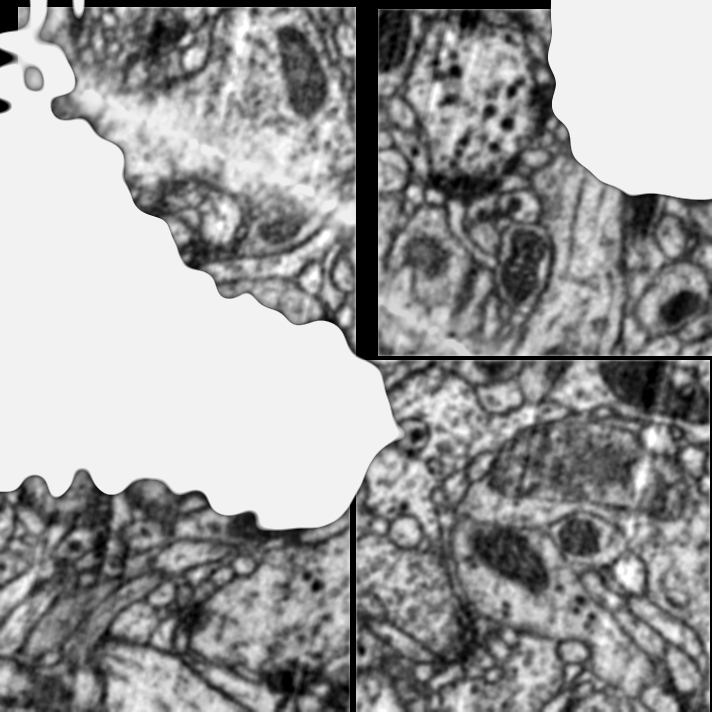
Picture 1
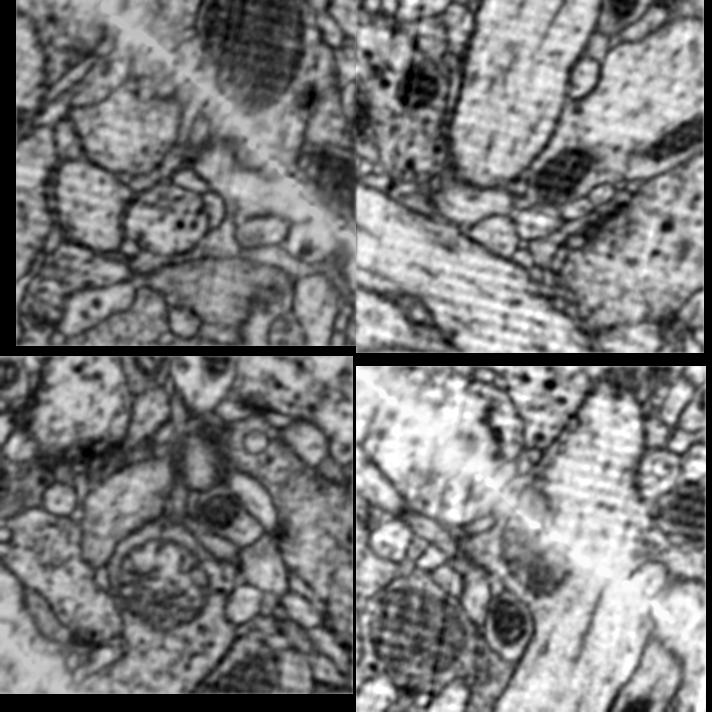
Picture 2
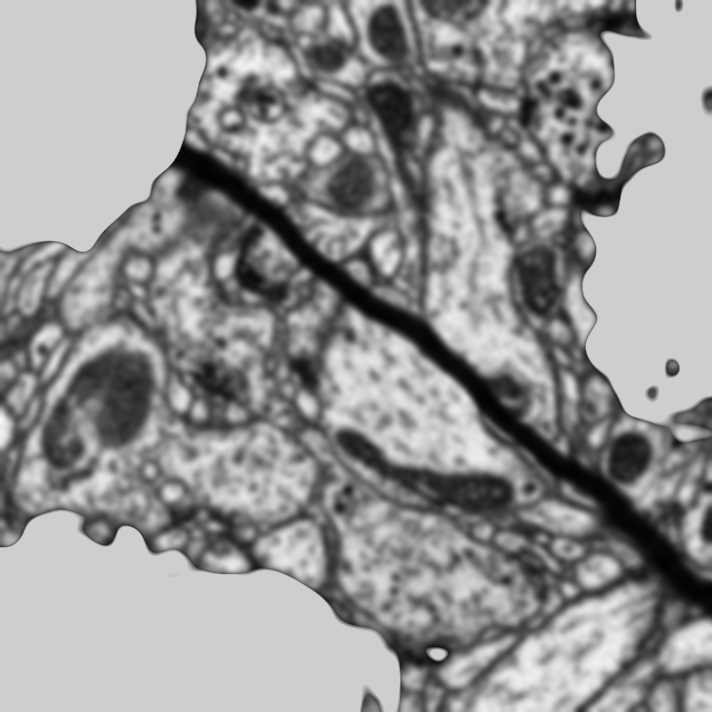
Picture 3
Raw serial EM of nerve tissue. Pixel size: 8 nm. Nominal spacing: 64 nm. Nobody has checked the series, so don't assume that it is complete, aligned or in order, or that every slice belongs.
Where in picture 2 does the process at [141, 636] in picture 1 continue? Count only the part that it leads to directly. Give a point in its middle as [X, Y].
[497, 235]

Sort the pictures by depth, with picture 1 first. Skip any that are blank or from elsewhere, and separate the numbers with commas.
1, 3, 2

